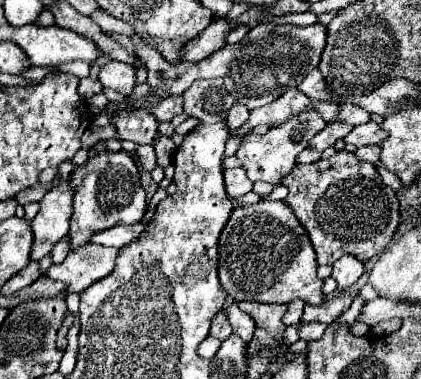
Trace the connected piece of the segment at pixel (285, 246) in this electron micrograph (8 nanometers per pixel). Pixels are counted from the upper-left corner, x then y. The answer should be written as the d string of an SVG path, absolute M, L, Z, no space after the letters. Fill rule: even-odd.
M262 199L256 205L236 207L226 221L220 241L218 241L218 277L222 289L234 297L234 301L258 301L258 303L290 303L292 299L302 299L310 305L324 301L322 279L316 277L316 253L308 239L306 229L300 225L292 209L284 201Z

